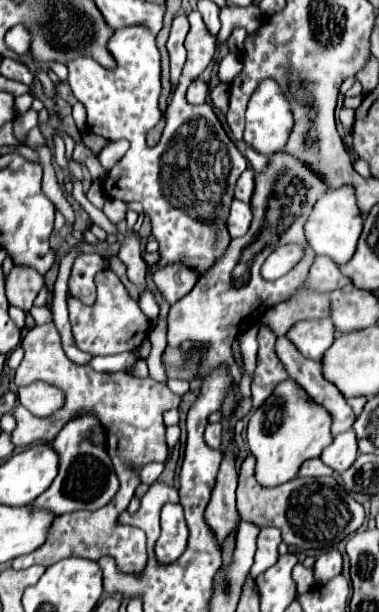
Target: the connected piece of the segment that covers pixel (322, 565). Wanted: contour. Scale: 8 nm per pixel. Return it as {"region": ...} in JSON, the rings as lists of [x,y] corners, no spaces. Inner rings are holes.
{"region":[[[336,549],[322,553],[314,563],[316,583],[328,583],[332,577],[340,573],[342,573],[342,555]]]}

